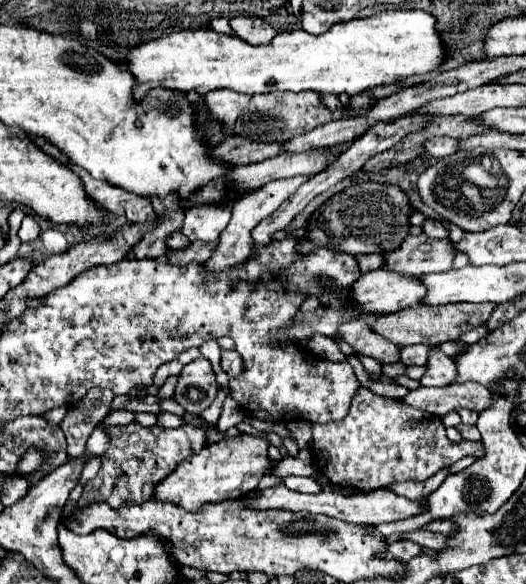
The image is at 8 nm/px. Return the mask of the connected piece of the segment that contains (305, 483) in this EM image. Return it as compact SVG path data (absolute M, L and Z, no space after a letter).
M291 475L291 477L284 479L283 483L287 489L299 491L299 493L317 493L317 491L321 491L321 487L311 477L295 477L295 475Z

